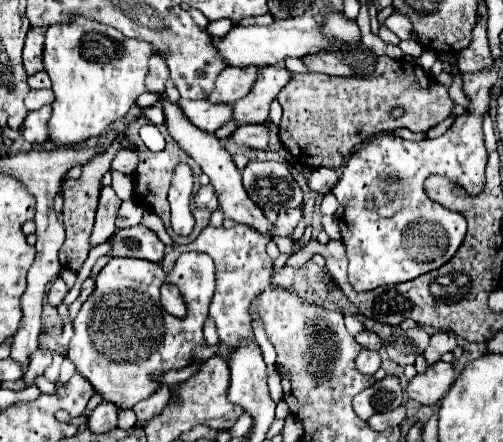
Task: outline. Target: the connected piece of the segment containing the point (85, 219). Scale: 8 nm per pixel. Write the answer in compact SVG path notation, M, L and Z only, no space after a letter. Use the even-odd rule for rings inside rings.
M125 138L123 140L115 140L107 148L105 154L95 156L89 164L85 164L81 168L82 173L77 180L65 178L63 184L61 184L61 192L63 192L63 200L65 200L65 204L63 204L63 224L67 228L67 238L65 238L65 244L63 244L61 252L59 252L59 260L61 260L61 266L63 268L69 268L69 270L77 272L83 266L83 262L87 260L87 254L89 254L89 248L91 248L89 246L89 236L91 236L91 230L93 230L95 212L98 207L101 192L101 178L111 168L111 160L113 160L115 152L121 150L125 142L127 142Z

